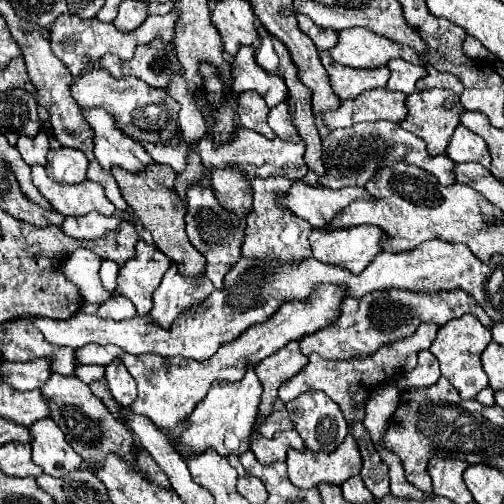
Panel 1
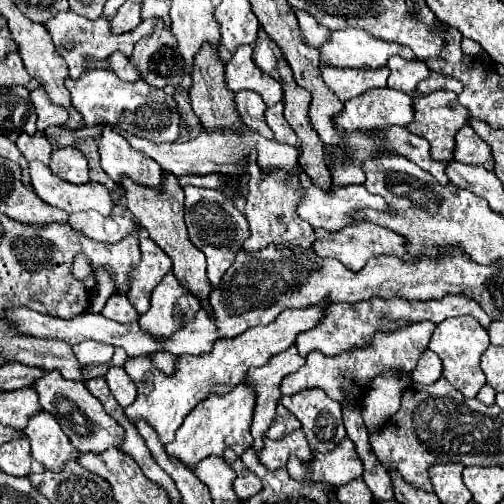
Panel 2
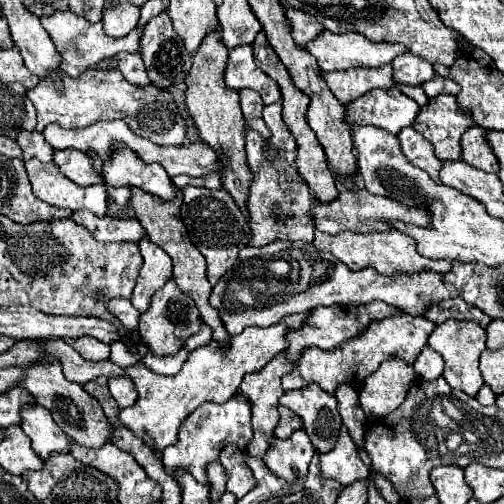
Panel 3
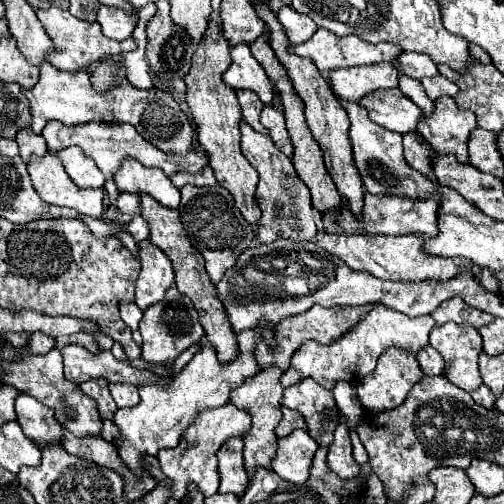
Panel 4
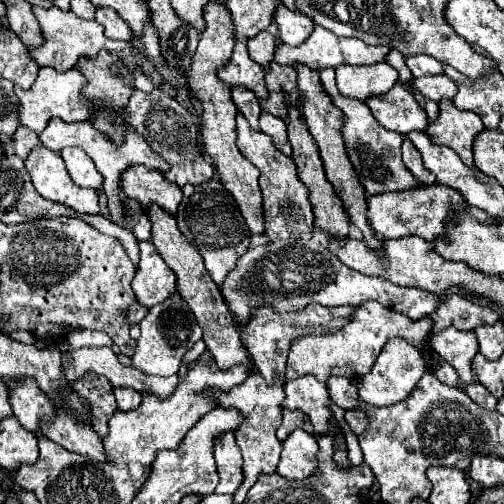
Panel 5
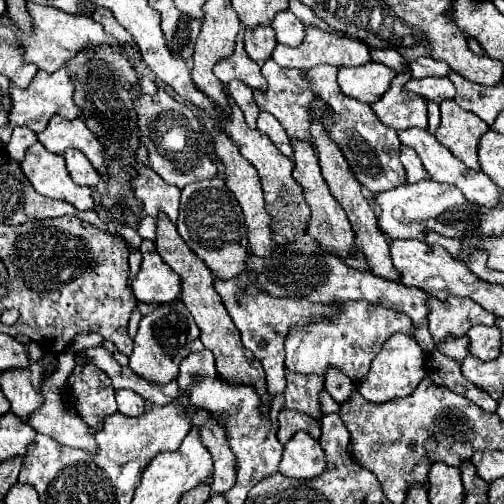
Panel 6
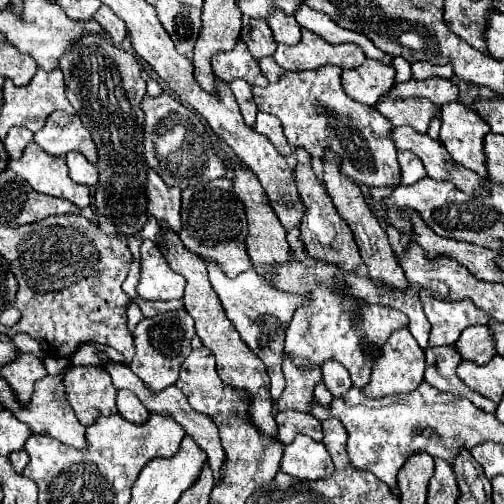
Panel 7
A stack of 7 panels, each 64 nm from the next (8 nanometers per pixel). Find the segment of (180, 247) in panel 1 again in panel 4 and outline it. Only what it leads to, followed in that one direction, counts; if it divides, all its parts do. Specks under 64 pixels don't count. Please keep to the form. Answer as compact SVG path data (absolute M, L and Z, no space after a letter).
M140 196L140 214L142 218L148 222L150 228L150 242L156 244L174 264L174 284L176 288L186 294L194 308L200 314L200 324L204 326L206 338L216 346L216 354L220 358L220 362L230 362L236 358L238 348L236 348L236 334L232 332L230 324L228 324L228 316L224 316L224 308L222 304L218 304L216 300L216 286L208 280L208 274L204 270L204 258L200 256L200 252L196 252L196 248L190 244L188 234L184 232L182 224L180 224L180 216L178 210L174 208L166 208L162 204L158 204L156 200L152 200L152 196Z

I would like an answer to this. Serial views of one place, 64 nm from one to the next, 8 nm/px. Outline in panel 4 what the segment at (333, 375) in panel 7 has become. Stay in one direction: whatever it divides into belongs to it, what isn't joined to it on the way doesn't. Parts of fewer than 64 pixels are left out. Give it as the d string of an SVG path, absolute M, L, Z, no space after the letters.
M340 382L340 384L336 384L336 388L332 392L334 392L336 406L338 406L340 414L346 418L348 428L354 430L360 424L362 416L364 416L362 404L360 404L360 400L356 396L356 386L348 384L348 382Z

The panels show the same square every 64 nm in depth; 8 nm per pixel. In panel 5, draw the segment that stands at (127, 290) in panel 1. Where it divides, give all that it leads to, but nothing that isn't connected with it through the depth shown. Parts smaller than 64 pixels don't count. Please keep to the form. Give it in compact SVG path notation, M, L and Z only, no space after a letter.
M140 242L140 264L132 288L136 300L146 308L164 302L176 290L176 274L152 242Z

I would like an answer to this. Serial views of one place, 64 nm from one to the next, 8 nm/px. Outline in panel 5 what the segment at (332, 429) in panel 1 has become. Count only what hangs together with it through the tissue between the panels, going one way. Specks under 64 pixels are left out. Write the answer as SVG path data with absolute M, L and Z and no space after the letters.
M302 376L300 380L286 382L284 392L286 392L286 398L282 406L290 410L302 410L310 418L310 424L314 426L316 436L326 436L330 432L330 420L334 418L334 414L330 410L330 394L328 394L326 384L320 384L314 376Z

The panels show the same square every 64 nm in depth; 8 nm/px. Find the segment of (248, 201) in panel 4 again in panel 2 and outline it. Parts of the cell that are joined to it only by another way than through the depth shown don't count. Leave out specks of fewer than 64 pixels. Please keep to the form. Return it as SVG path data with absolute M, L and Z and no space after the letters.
M204 46L194 60L194 72L192 72L192 88L190 88L190 102L194 108L194 114L200 118L204 130L212 132L212 130L220 130L220 128L228 128L228 130L238 130L242 126L242 120L236 112L236 104L234 104L234 94L228 90L226 82L224 82L224 64L220 60L220 56L216 52L212 52L210 46Z

